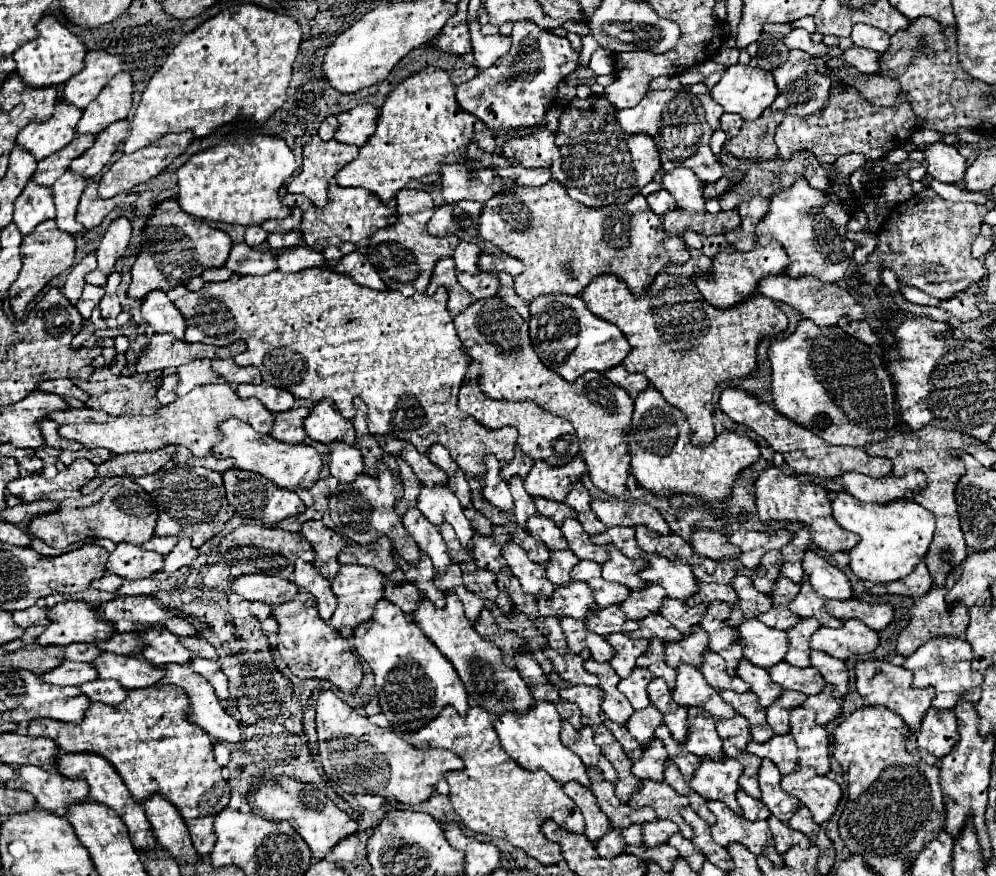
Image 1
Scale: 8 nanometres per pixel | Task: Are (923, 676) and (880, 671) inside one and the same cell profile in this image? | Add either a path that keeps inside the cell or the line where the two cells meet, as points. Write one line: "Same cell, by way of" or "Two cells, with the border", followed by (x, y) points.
Two cells, with the border (902, 666), (910, 670), (910, 672), (912, 672), (912, 684), (916, 688), (934, 687), (935, 698), (932, 700), (931, 707)

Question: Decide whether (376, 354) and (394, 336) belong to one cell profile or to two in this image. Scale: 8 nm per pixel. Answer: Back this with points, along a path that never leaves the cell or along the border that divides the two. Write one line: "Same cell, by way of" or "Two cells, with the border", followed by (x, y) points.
Same cell, by way of (388, 348)

